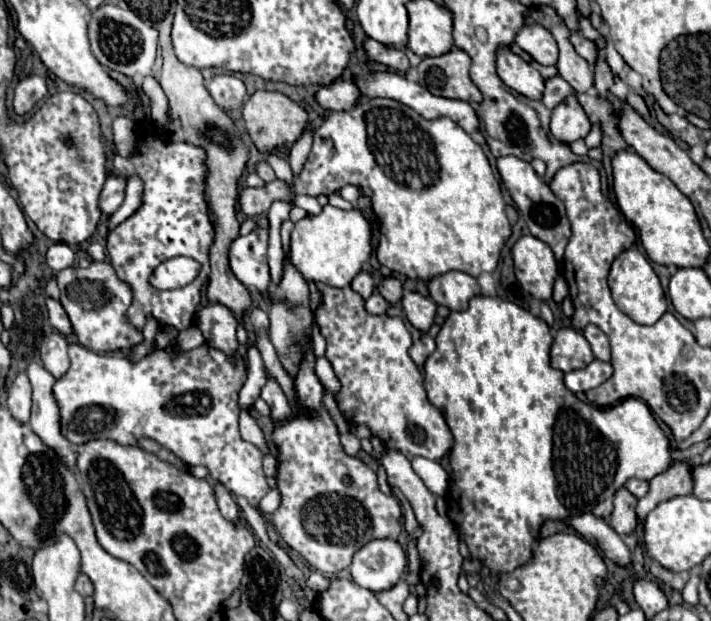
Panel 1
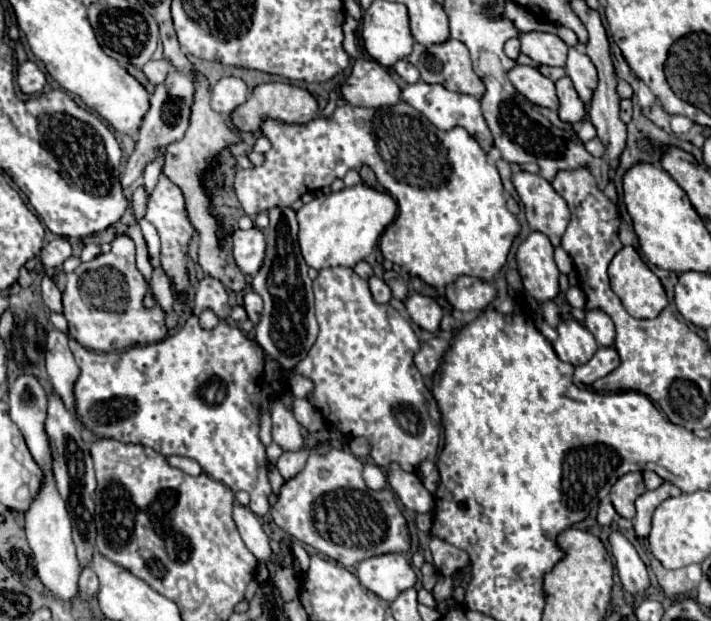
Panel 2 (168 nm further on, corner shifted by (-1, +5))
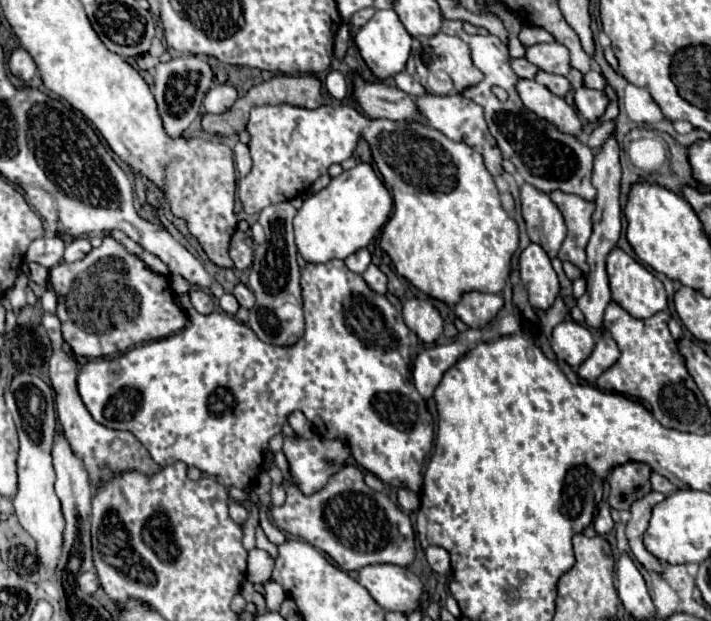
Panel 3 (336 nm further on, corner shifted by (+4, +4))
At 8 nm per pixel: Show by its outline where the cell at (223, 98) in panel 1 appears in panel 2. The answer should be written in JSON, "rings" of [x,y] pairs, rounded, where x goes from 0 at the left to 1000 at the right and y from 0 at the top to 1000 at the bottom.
{"rings":[[[315,124],[298,143],[298,176],[309,185],[323,185],[349,159],[349,140],[335,124]]]}

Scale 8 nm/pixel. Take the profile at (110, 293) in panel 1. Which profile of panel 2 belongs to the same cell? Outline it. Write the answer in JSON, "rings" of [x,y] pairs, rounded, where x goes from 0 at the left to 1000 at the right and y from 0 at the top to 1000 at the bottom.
{"rings":[[[177,378],[163,382],[152,407],[141,407],[101,440],[84,436],[79,443],[79,459],[87,472],[87,504],[96,514],[96,539],[121,562],[172,565],[186,556],[228,549],[236,539],[228,494],[222,488],[217,494],[203,491],[208,456],[191,433],[188,388]]]}

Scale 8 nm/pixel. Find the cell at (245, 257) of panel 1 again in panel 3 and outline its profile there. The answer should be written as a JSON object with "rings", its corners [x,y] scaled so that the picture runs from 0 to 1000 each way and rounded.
{"rings":[[[333,370],[325,383],[322,409],[333,435],[347,435],[356,425],[356,383],[347,374]]]}

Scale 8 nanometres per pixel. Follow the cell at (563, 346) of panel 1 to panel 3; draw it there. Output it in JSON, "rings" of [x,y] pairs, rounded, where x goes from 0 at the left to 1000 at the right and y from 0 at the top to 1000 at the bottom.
{"rings":[[[795,515],[778,528],[775,560],[786,580],[795,580],[806,593],[814,593],[814,586],[828,576],[834,557],[837,544],[828,528],[806,515]]]}

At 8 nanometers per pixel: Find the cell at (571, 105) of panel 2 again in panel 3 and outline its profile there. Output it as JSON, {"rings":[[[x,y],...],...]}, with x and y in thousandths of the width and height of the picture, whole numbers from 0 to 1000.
{"rings":[[[758,116],[752,122],[752,129],[758,135],[764,135],[764,138],[769,138],[786,158],[795,158],[797,148],[803,145],[803,135],[800,135],[800,129],[795,122],[783,122],[783,119],[772,119],[772,116]]]}

